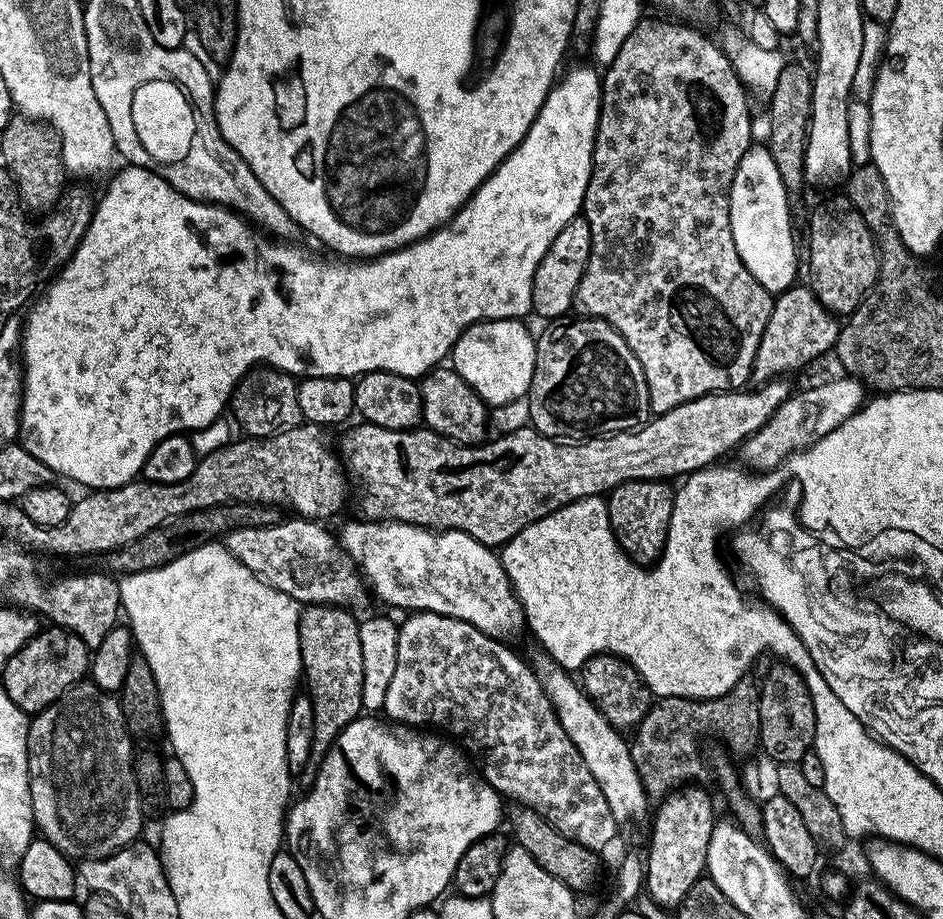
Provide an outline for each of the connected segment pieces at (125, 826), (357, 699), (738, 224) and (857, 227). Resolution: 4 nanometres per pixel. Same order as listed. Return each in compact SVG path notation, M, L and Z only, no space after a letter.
M81 682L50 706L31 717L28 736L30 802L35 831L67 858L97 860L133 843L146 823L138 786L134 782L132 758L134 737L129 732L119 699L96 684Z
M310 604L300 613L300 663L302 680L314 706L312 749L298 780L310 786L318 778L320 763L330 746L362 712L362 641L358 639L360 620L349 609L334 604Z
M753 146L738 162L738 170L734 174L734 182L730 186L730 230L734 234L734 246L738 246L738 258L758 278L762 287L773 294L785 292L793 287L796 280L796 236L792 233L792 208L788 205L790 194L782 182L782 174L778 174L778 166L766 146Z
M832 194L812 212L808 220L808 280L807 287L837 318L847 318L863 302L874 286L880 269L876 243L862 222L860 211L848 201L847 195Z

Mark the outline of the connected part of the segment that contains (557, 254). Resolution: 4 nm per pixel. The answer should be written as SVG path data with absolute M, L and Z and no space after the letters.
M583 214L576 216L562 230L558 230L558 238L550 242L550 250L538 262L534 282L532 283L532 312L545 316L548 320L556 320L569 311L573 311L576 303L578 282L582 282L582 274L586 270L586 262L590 258L590 222L586 222Z

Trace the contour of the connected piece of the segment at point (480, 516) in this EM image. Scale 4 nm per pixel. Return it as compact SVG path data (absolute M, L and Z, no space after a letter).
M784 378L769 380L768 383L753 387L753 392L749 390L729 390L727 392L711 392L705 396L694 398L690 402L682 402L682 406L674 406L674 410L666 410L665 412L653 415L648 423L641 424L639 428L633 428L631 432L613 432L607 436L598 436L595 438L584 438L579 442L565 442L560 438L544 436L536 431L531 426L525 428L516 428L513 432L508 432L505 436L500 436L497 440L489 439L487 442L479 446L465 446L456 443L455 440L448 439L447 436L439 436L427 426L417 426L407 432L399 432L398 430L386 430L382 426L374 426L367 422L356 422L351 425L352 429L345 434L340 440L340 448L338 444L338 455L347 471L350 473L351 479L360 483L360 512L359 515L366 520L399 520L401 524L417 524L420 528L431 528L433 530L458 530L470 534L470 538L474 538L478 542L489 546L503 546L517 536L526 526L530 526L534 522L538 522L542 518L546 518L550 514L554 514L559 508L565 508L568 504L573 504L575 500L581 500L587 496L604 496L617 488L620 484L625 484L631 480L662 480L665 482L671 481L671 476L680 476L679 478L687 477L693 472L697 472L700 468L707 468L719 461L727 452L735 453L740 445L745 440L751 438L758 430L762 430L762 426L766 426L766 422L770 422L770 418L774 414L774 410L778 410L778 406L782 406L782 402L786 402L790 395L789 381Z

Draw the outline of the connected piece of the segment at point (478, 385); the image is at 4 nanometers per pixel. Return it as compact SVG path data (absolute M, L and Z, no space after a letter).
M523 319L515 320L486 320L473 324L470 336L474 339L467 344L461 342L452 347L450 353L450 367L456 371L474 391L480 395L485 404L512 404L515 400L523 401L530 390L530 382L534 378L534 366L536 365L536 342L537 337L532 336L530 329L524 325Z

